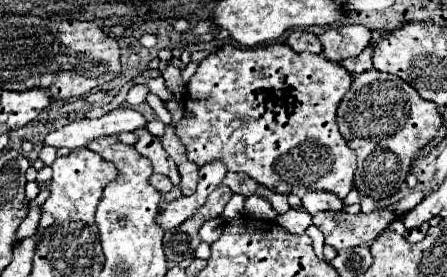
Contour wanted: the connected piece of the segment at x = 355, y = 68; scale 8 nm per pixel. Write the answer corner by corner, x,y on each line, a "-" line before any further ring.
369,44
357,58
349,58
349,60
343,60
341,66
351,72
351,74
361,74
365,70
371,70
373,64
371,64
371,56
373,56
373,50
375,50
375,44

